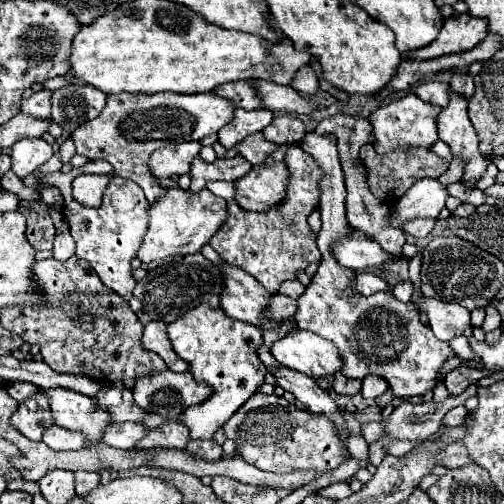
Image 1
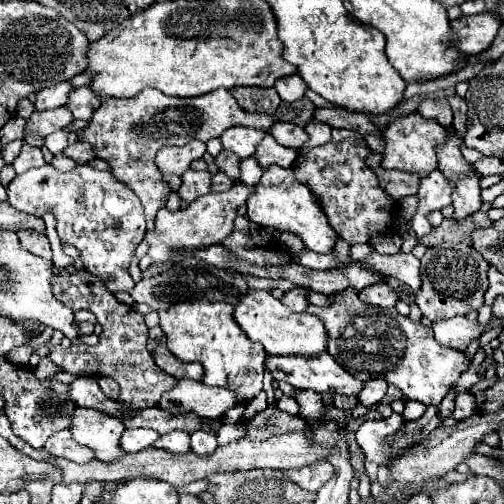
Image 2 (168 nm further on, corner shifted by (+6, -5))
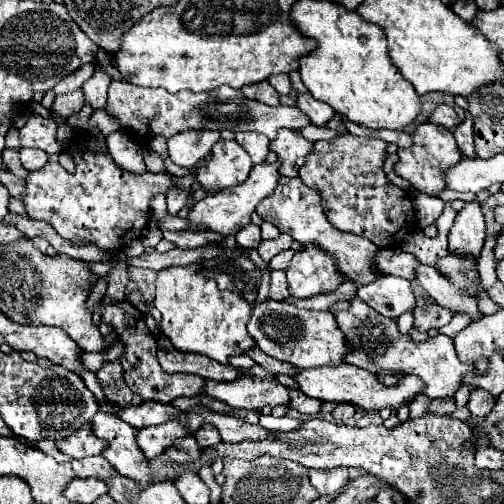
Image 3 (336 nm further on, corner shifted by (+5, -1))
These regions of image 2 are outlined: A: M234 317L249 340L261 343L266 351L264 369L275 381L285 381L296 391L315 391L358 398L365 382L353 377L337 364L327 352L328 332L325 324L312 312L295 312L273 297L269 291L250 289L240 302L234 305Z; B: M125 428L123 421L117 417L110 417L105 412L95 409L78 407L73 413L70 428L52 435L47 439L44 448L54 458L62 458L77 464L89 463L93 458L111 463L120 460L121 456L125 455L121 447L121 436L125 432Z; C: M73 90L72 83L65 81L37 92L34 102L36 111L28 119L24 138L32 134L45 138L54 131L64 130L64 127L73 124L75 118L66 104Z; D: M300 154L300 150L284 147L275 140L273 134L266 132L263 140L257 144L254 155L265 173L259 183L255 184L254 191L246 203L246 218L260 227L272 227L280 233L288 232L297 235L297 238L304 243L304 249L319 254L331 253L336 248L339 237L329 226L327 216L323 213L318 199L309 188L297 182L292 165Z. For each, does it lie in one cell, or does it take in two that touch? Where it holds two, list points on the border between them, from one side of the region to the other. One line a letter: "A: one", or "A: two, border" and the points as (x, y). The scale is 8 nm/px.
A: two, border (326, 353), (321, 353), (315, 357), (274, 354), (267, 356)
B: two, border (70, 428), (71, 435), (78, 442), (85, 444), (94, 453), (95, 457)
C: two, border (66, 104), (51, 108), (36, 111)
D: two, border (291, 168), (286, 169), (277, 165), (271, 165), (265, 170)

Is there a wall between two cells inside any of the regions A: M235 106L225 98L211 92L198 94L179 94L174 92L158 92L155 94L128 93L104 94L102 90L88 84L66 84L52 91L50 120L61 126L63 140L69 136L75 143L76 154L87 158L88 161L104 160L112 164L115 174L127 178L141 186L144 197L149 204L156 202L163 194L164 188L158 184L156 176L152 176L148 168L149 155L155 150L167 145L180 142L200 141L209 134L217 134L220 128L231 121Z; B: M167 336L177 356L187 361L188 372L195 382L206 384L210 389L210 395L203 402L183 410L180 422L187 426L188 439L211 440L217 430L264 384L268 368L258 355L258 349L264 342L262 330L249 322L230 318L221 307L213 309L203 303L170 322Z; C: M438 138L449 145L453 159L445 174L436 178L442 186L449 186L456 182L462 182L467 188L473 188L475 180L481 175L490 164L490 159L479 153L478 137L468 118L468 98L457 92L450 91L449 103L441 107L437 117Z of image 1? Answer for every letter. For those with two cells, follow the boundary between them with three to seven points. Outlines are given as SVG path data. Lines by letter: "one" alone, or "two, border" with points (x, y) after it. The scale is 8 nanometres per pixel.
A: two, border (107, 94), (100, 112), (94, 118), (80, 125), (72, 135)
B: one
C: two, border (453, 154), (457, 154), (465, 162), (461, 181)

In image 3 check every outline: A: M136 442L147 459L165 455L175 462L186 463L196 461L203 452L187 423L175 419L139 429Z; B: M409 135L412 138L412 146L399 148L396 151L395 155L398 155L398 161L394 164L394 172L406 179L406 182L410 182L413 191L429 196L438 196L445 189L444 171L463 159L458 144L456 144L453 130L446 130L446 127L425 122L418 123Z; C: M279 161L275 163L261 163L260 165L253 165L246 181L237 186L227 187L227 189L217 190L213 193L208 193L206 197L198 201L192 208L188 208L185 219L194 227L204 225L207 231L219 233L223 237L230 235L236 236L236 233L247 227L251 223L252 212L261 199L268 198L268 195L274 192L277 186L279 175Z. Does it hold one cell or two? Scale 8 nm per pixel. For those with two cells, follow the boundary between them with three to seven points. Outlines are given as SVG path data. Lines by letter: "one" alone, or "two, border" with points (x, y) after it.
A: two, border (191, 434), (176, 438), (164, 450), (164, 454)
B: one
C: one

